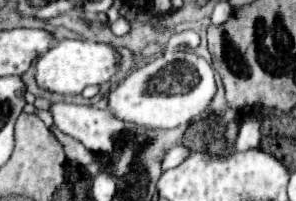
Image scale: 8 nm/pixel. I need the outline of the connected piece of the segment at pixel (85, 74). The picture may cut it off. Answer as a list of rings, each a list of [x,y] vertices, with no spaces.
[[[63,39],[47,49],[35,63],[35,81],[41,89],[57,95],[79,95],[87,85],[103,85],[115,75],[119,53],[113,45],[81,39]]]

